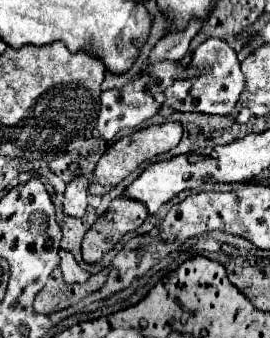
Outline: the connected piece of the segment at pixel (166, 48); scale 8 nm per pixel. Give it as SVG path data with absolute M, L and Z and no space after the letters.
M190 22L190 26L184 32L176 32L176 34L166 34L160 38L160 42L154 46L152 54L150 54L150 64L154 62L162 62L162 60L182 60L188 52L188 44L190 40L196 36L196 32L202 28L204 22Z

